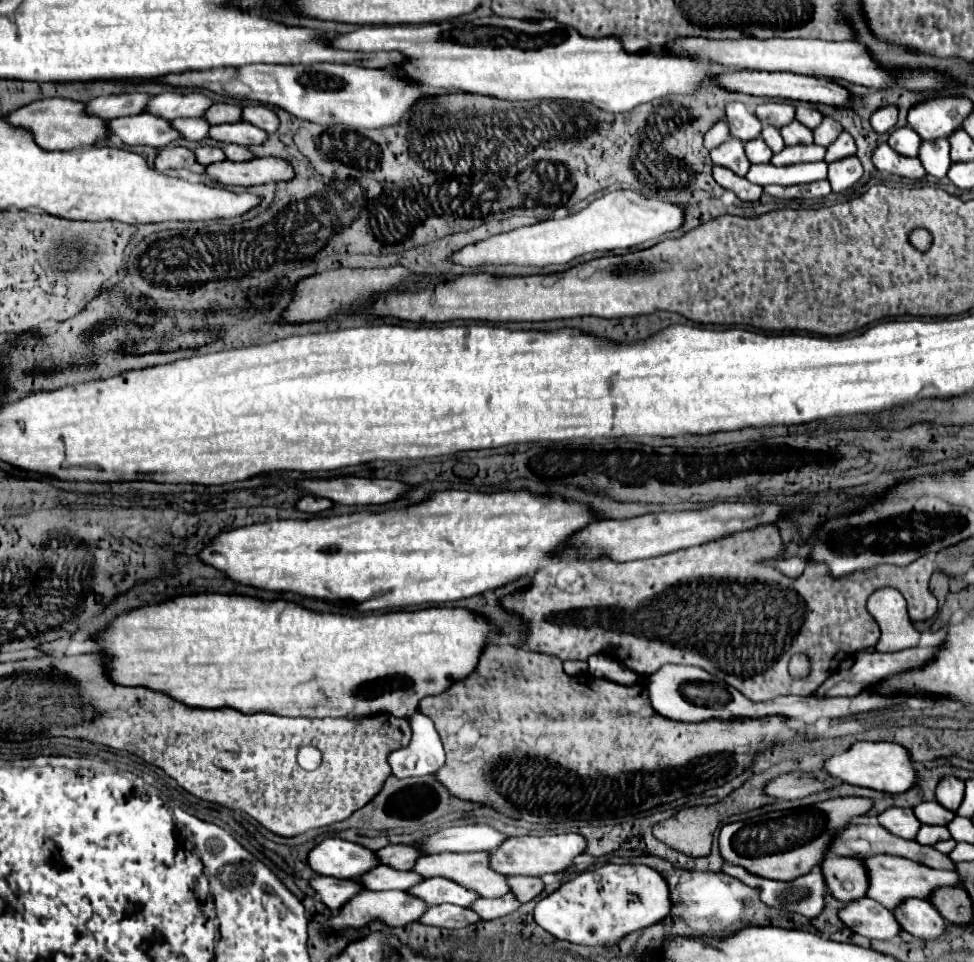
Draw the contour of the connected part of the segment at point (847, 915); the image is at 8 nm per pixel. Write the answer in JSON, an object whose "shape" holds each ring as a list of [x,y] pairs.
{"shape":[[[868,897],[846,903],[838,911],[838,917],[848,929],[870,939],[892,939],[900,931],[900,925],[896,923],[892,911],[880,907],[880,903]]]}

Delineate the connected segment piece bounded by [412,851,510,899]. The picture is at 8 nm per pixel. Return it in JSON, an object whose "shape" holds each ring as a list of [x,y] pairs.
{"shape":[[[444,853],[426,855],[412,867],[422,879],[444,877],[476,891],[480,897],[504,897],[510,893],[506,877],[492,871],[488,865],[488,853]]]}

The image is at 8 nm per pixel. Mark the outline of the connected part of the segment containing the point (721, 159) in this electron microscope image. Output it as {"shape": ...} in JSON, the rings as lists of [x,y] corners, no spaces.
{"shape":[[[734,137],[728,139],[720,147],[712,149],[710,157],[712,157],[714,165],[724,165],[726,169],[732,169],[740,177],[744,177],[748,173],[750,161],[744,153],[744,143],[740,139],[734,139]]]}

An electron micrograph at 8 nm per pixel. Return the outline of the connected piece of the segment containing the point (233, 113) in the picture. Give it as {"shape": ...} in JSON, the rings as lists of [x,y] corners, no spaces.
{"shape":[[[214,103],[204,113],[204,119],[208,119],[210,125],[236,123],[236,121],[240,121],[240,107],[238,105],[230,105],[230,103]]]}

